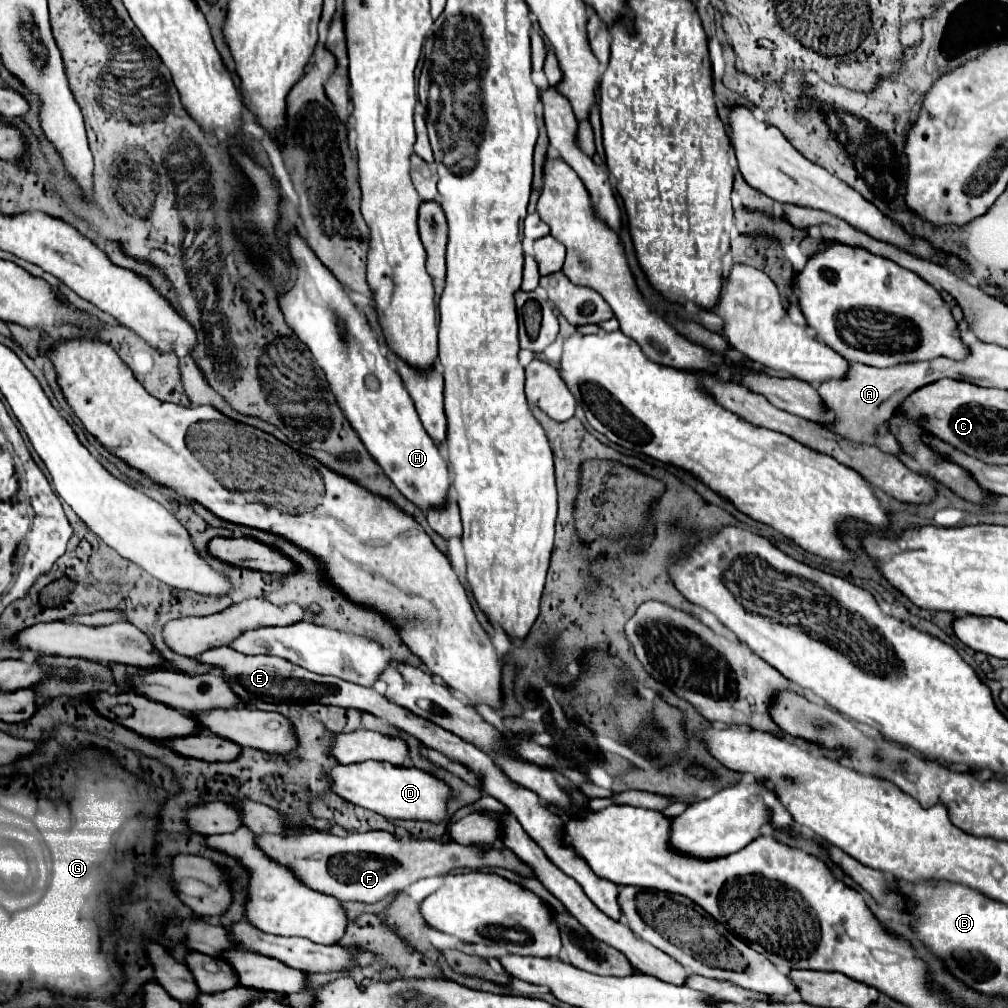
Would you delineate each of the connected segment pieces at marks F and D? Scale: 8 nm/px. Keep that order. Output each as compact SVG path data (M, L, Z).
M366 831L350 833L346 837L336 837L330 833L314 833L300 837L282 835L258 835L258 845L264 853L278 859L284 865L296 869L296 873L306 881L310 889L320 889L332 893L342 901L362 901L376 903L386 897L394 897L408 889L422 877L448 875L454 869L480 869L480 867L502 867L520 877L536 877L534 869L528 867L516 853L506 845L500 849L488 847L480 849L476 845L462 845L454 839L424 839L424 837L396 837L388 831Z
M362 761L352 765L338 765L330 779L334 781L334 793L342 799L380 813L388 819L416 819L442 823L448 815L448 803L452 789L444 779L434 777L432 773L418 767L398 767L382 761Z

